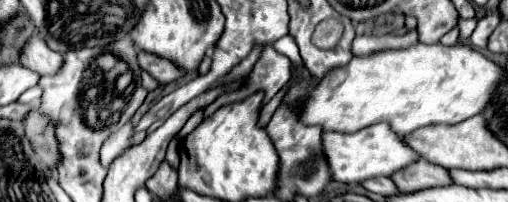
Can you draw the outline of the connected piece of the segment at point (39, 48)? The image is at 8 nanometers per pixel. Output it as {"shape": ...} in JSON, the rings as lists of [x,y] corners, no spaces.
{"shape":[[[32,35],[20,53],[20,63],[32,71],[38,71],[40,75],[54,75],[62,67],[62,61],[64,57],[52,51],[38,35]]]}

